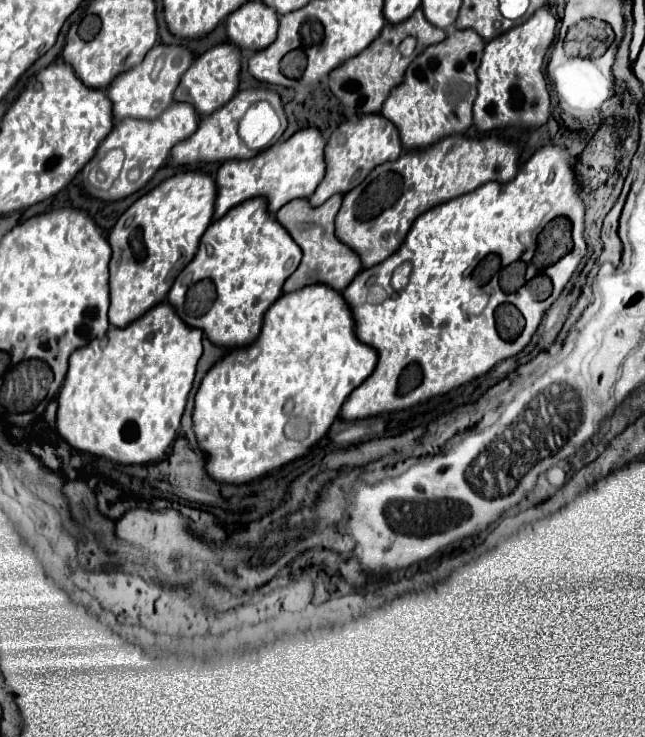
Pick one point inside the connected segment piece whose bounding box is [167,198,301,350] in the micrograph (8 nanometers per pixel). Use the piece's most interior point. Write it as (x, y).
(248, 257)

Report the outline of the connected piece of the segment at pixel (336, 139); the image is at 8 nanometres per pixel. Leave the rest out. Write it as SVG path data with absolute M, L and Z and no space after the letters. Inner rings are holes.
M367 114L357 120L339 124L325 144L327 172L317 190L309 196L309 202L313 202L311 206L321 206L333 194L347 194L349 190L359 186L375 166L395 160L401 152L403 148L399 142L397 128L381 114Z

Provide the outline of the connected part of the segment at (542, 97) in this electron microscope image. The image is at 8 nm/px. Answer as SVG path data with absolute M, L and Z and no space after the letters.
M541 8L525 24L519 24L519 26L507 30L503 36L497 36L485 44L485 52L483 52L481 64L477 68L477 76L479 76L477 90L479 92L477 92L477 98L473 104L475 126L479 132L489 132L489 130L497 130L503 126L517 126L517 124L531 126L531 128L547 124L547 120L551 116L551 100L549 100L545 78L541 74L541 66L543 66L547 48L551 46L551 42L555 38L555 26L557 26L557 20L549 12L549 8Z

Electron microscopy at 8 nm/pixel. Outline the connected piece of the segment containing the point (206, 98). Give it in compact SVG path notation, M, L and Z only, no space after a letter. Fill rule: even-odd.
M233 44L213 46L193 60L193 64L181 76L181 82L175 88L173 98L175 102L191 104L199 116L207 116L233 98L239 84L239 68L241 68L241 50L237 50L237 46Z

